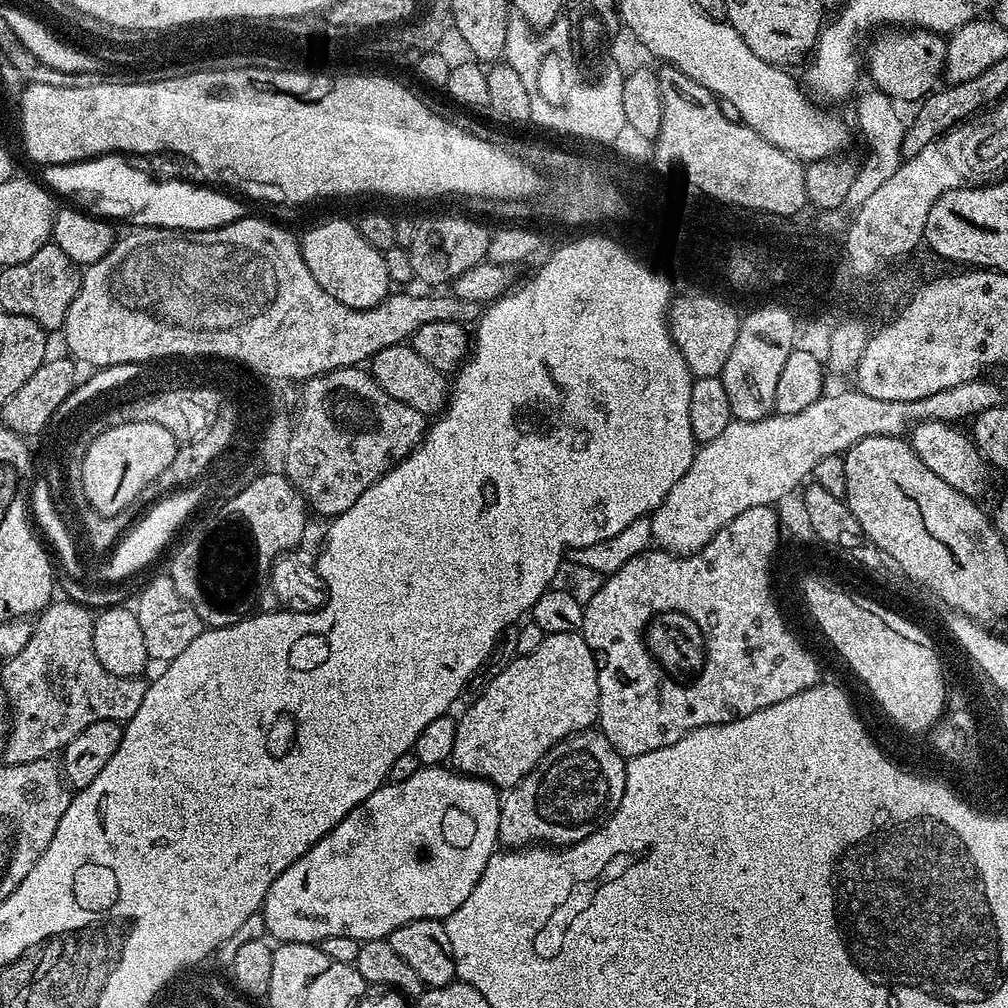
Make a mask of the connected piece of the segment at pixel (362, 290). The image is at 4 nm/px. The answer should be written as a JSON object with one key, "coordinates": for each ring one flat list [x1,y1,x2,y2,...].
{"coordinates":[[328,220,314,225,300,240,302,258,306,258,310,274,330,298,338,298,342,306,373,308,390,295,387,259,385,253,374,250,371,239,353,221,352,224,348,220]]}

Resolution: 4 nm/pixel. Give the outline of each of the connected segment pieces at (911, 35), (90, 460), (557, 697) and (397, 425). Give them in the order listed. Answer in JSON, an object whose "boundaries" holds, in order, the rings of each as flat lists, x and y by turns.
{"boundaries":[[[896,26,880,34,868,48,868,76,876,83,875,91,884,92,897,102,919,102,937,91,944,74,947,39,941,33,915,26]],[[130,422,97,431,97,438,86,451,85,462,82,465,82,487,88,499,89,509,100,516,113,516,118,514,118,510,135,504,142,490,150,486,150,482,154,482,173,461,176,446,174,434,170,434,166,426,158,426,154,422]],[[580,632,545,635,533,653,517,656,487,683,484,693,464,713,459,713,450,764,455,771,489,780,500,790,513,788,519,780,526,778,526,774,538,766,540,759,567,736,589,731,600,714,596,655]],[[363,367,339,368,321,376,311,376,303,381,298,396,302,400,300,414,293,422,293,428,287,433,286,447,282,453,284,459,283,475,304,495,305,501,313,513,327,518,342,515,370,486,374,486,398,462,402,462,424,439,426,418,414,406,390,398,382,386,374,379,371,371]]]}

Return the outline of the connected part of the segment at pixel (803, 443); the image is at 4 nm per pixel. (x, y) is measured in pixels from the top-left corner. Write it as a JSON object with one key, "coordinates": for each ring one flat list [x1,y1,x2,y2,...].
{"coordinates":[[971,380,914,402,886,402,858,390,836,392,833,396,820,396,818,402,806,406,806,410,798,410,798,414,773,414,764,420,733,419,718,438,707,441,697,451,690,470,674,482,670,494,651,513,655,547,678,556,701,552,714,534,734,522,738,514,754,510,754,506,779,505,783,496,790,495,796,487,799,489,811,477,822,458,839,456,862,442,862,438,903,437,927,420,955,425,960,422,956,420,968,422,979,412,999,408,1006,396,1000,393,998,385,986,381]]}

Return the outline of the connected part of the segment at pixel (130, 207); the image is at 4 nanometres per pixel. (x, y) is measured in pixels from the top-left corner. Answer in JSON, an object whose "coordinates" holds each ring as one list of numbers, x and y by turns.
{"coordinates":[[108,153,92,160,80,160,74,164,48,164,42,169,41,181,55,195,70,198,75,205,86,209,91,215,108,220,128,218,131,216,133,225,137,227,182,229,196,231,198,229,214,229,240,220,246,214,243,204,232,198,231,193,216,189,196,186,180,180,156,180,147,169,147,160,138,154]]}

